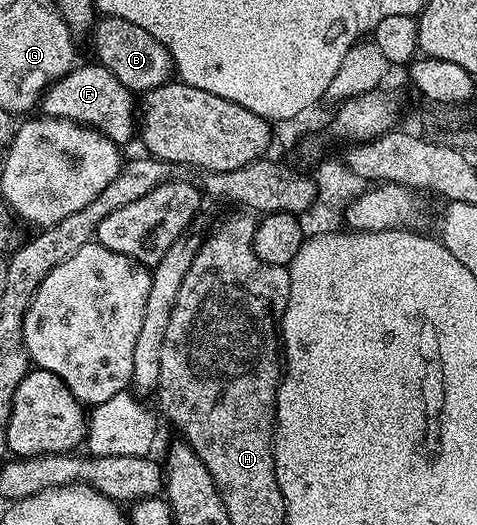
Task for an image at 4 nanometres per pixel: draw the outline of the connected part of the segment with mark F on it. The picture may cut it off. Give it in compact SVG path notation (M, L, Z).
M77 64L66 76L52 83L44 91L43 113L49 118L65 118L90 126L117 144L135 139L138 134L138 102L133 91L128 90L126 84L114 76L114 72L99 64L91 65Z

